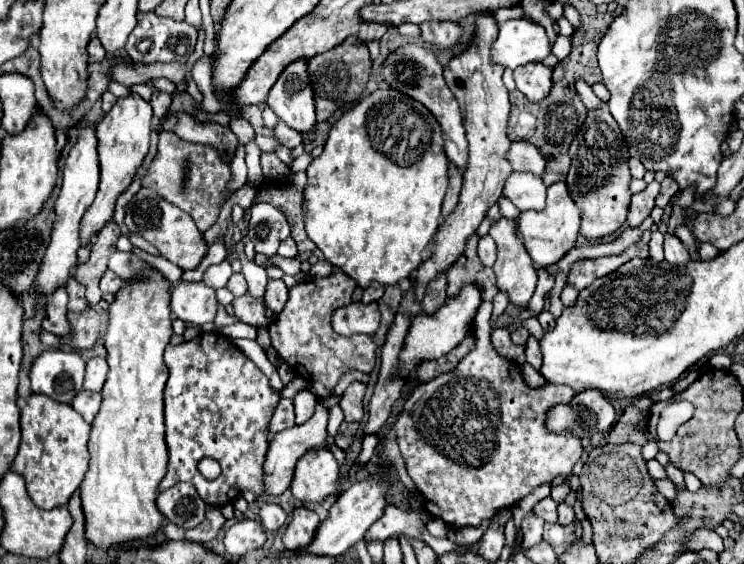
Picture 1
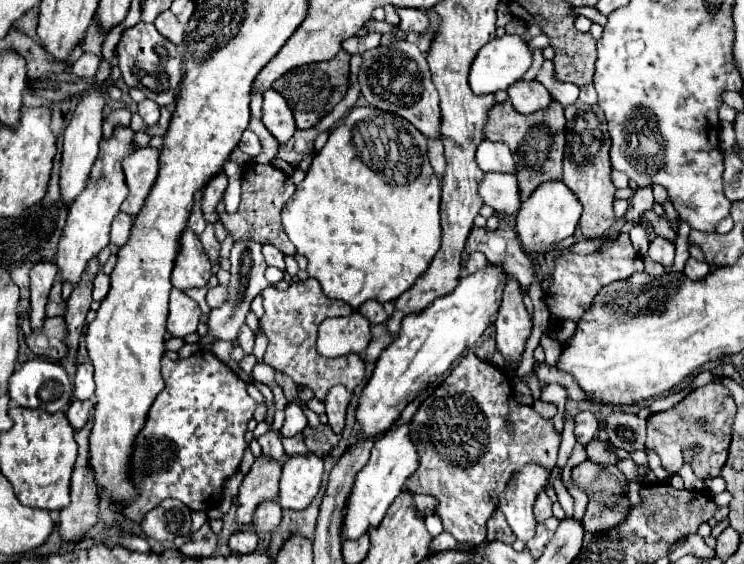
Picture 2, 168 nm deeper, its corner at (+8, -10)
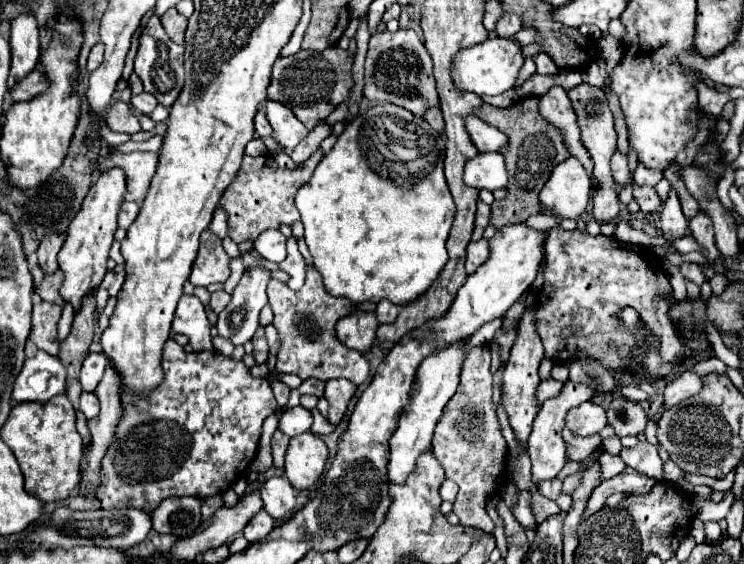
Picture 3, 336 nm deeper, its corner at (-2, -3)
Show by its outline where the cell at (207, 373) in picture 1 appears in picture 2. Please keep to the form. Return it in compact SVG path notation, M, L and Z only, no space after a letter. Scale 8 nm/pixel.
M200 350L188 358L170 360L162 358L162 378L166 388L156 396L144 430L140 432L132 454L132 480L136 482L140 496L136 496L124 510L124 516L132 522L140 522L146 512L156 508L166 498L182 500L190 510L208 512L220 506L224 482L240 470L244 456L248 422L254 416L256 402L246 392L246 382L240 380L232 368L220 362L210 350Z

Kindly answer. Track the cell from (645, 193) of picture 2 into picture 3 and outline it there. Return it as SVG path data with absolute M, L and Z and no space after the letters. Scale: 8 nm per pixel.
M638 163L638 169L634 173L634 183L638 183L638 185L652 185L654 187L662 177L664 175L662 175L660 169L648 169L642 163Z

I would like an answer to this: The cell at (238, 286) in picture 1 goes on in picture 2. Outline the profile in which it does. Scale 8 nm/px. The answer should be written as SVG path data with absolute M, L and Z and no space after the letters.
M214 286L214 288L210 288L206 300L208 300L210 308L222 306L228 300L228 286Z

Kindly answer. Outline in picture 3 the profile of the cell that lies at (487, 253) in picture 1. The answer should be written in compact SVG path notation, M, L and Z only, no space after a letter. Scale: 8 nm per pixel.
M472 241L466 253L466 273L472 275L488 259L488 241Z

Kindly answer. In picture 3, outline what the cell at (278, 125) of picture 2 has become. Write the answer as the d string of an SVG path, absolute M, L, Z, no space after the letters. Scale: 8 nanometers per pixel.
M264 101L264 107L266 119L272 127L272 139L290 153L308 135L308 129L284 105L278 105L276 101Z

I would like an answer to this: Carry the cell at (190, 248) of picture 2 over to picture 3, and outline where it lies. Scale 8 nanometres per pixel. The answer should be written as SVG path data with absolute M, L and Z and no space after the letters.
M206 229L200 237L200 249L192 265L190 283L206 287L210 283L224 283L228 277L230 277L230 257L222 249L222 241Z

